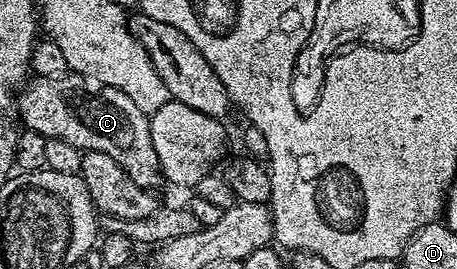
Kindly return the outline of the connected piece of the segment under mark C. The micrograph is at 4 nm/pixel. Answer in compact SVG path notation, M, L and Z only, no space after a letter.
M69 74L64 80L33 78L20 89L16 102L20 123L28 131L43 134L46 140L71 142L71 146L80 148L82 152L98 152L107 154L107 158L115 158L115 162L119 162L119 166L127 170L135 186L157 190L157 187L163 184L159 154L155 154L155 142L151 142L149 116L143 110L139 110L139 106L135 106L135 102L131 102L131 98L123 94L123 90L76 74Z

